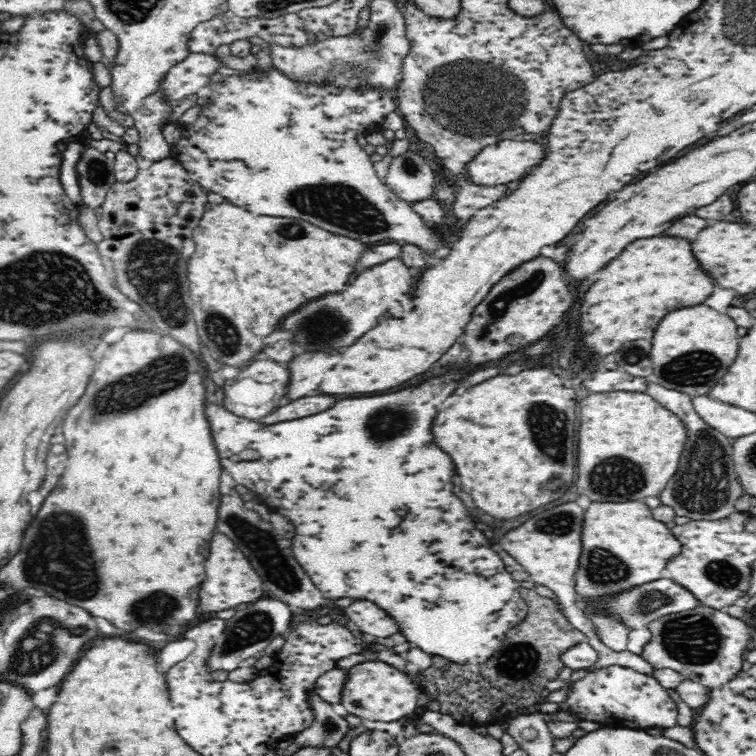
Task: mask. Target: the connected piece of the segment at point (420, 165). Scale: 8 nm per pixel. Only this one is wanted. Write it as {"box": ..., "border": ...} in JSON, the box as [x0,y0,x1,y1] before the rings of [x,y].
{"box":[386,150,437,203],"border":[[[414,150],[393,156],[387,170],[386,184],[408,203],[434,195],[437,168]]]}

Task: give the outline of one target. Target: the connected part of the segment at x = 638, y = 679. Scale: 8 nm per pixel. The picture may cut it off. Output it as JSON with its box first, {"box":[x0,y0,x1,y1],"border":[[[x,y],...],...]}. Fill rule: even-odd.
{"box":[565,665,678,729],"border":[[[613,665],[594,670],[571,686],[565,700],[570,712],[581,720],[602,722],[609,728],[666,729],[677,726],[678,704],[652,675]]]}

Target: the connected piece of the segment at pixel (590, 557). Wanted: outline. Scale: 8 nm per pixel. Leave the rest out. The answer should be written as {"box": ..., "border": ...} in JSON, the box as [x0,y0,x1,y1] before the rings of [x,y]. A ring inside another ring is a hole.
{"box":[575,501,679,601],"border":[[[642,501],[592,502],[582,522],[582,558],[575,574],[578,601],[616,594],[664,576],[666,561],[679,551],[679,542],[663,522],[654,520]]]}

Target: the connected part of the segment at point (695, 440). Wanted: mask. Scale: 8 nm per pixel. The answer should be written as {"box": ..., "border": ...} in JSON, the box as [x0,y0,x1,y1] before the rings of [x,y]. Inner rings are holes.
{"box":[647,382,744,521],"border":[[[648,382],[647,392],[666,410],[678,415],[686,429],[686,440],[678,468],[660,494],[661,504],[673,508],[675,516],[684,516],[690,521],[718,520],[730,516],[735,511],[734,502],[744,492],[733,467],[732,440],[700,418],[689,395],[668,390],[653,382]]]}

